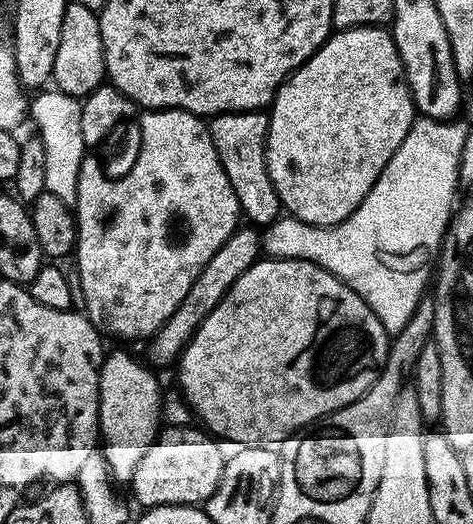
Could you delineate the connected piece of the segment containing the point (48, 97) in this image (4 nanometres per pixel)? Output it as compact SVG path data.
M45 89L38 92L30 100L30 120L37 127L37 137L43 143L46 152L46 192L55 194L70 205L77 199L78 173L86 155L87 147L83 143L83 133L80 126L82 119L81 101L73 96L55 89Z

